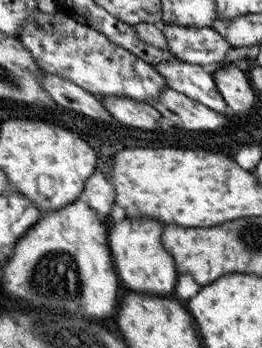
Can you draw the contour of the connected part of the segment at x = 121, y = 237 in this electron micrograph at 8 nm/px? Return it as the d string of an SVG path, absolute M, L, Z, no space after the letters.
M122 218L120 222L108 222L107 243L111 252L113 268L122 286L137 293L146 293L152 296L173 296L174 282L176 282L173 258L162 246L160 234L162 224L148 218Z

